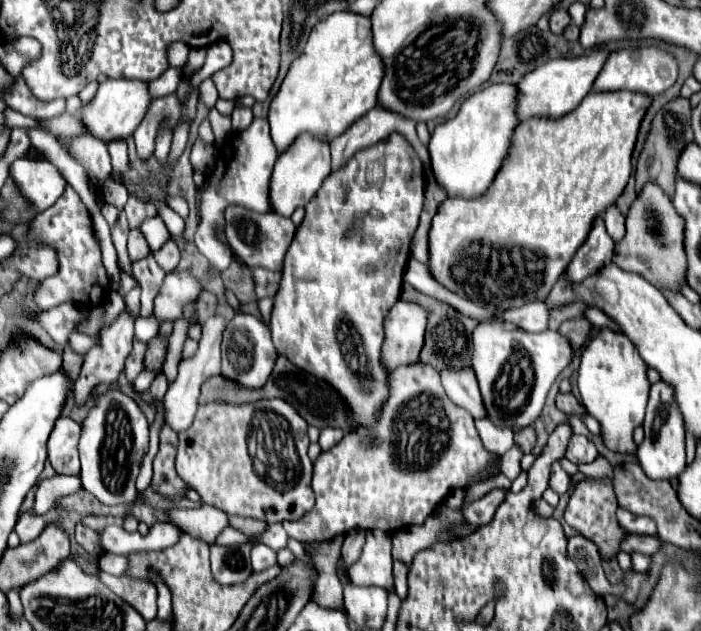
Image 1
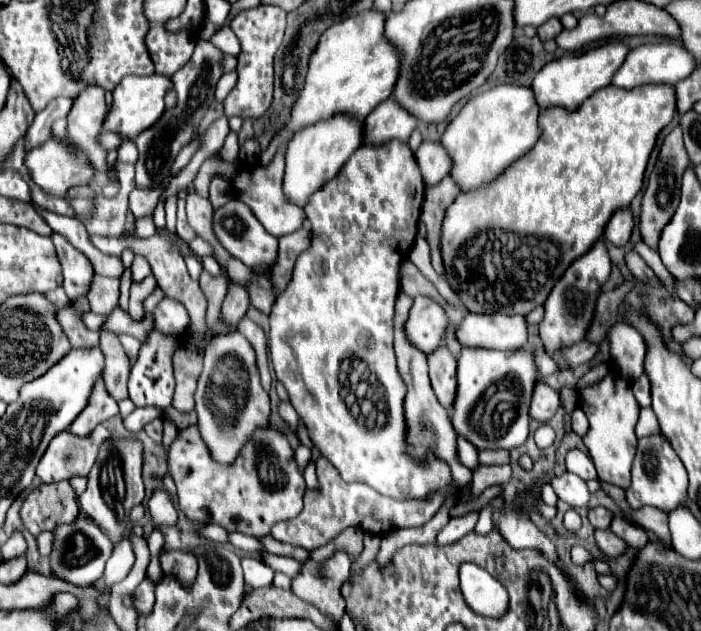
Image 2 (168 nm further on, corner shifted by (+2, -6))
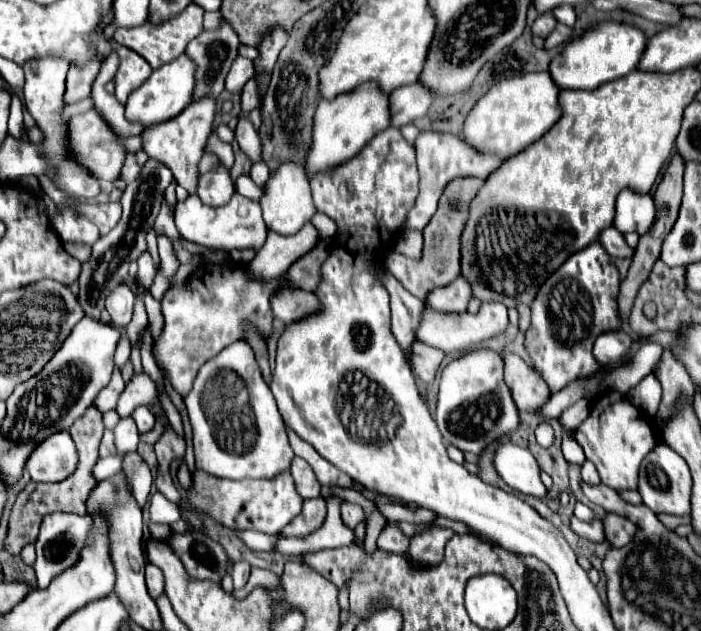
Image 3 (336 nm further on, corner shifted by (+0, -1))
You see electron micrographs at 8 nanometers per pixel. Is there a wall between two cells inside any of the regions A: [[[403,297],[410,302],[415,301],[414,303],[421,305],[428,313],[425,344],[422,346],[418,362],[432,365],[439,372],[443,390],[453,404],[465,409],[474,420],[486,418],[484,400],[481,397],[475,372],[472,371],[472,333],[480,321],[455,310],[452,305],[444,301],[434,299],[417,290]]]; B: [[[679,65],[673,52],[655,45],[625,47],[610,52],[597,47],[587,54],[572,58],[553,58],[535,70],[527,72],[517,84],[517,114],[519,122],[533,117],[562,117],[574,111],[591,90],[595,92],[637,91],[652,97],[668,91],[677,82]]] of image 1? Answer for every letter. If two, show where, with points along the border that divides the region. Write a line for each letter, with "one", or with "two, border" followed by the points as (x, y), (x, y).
A: two, border (471, 368), (448, 367), (443, 368), (439, 372)
B: two, border (610, 52), (592, 84), (592, 89)

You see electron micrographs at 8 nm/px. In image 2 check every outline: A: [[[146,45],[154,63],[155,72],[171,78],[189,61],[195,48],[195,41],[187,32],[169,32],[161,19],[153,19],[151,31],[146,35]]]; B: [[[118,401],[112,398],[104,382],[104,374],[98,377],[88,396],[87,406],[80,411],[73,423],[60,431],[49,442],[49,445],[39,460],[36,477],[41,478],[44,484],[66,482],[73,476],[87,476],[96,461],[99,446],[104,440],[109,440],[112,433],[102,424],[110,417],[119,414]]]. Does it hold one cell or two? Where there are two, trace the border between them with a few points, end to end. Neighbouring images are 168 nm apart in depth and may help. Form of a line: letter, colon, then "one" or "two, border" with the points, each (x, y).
A: one
B: two, border (101, 424), (98, 424), (89, 433), (84, 435), (75, 434), (67, 429)

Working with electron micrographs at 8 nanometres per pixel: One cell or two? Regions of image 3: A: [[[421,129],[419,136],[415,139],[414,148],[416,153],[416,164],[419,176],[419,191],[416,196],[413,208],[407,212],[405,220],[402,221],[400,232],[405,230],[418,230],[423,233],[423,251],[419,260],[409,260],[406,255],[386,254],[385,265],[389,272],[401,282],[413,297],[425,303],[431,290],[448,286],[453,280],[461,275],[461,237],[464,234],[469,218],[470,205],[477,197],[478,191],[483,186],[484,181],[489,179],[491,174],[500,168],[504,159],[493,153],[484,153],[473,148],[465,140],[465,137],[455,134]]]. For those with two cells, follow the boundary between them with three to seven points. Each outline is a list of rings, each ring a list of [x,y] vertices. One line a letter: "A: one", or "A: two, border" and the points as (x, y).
A: two, border (484, 180), (476, 176), (455, 177), (442, 190), (436, 210), (422, 230)

